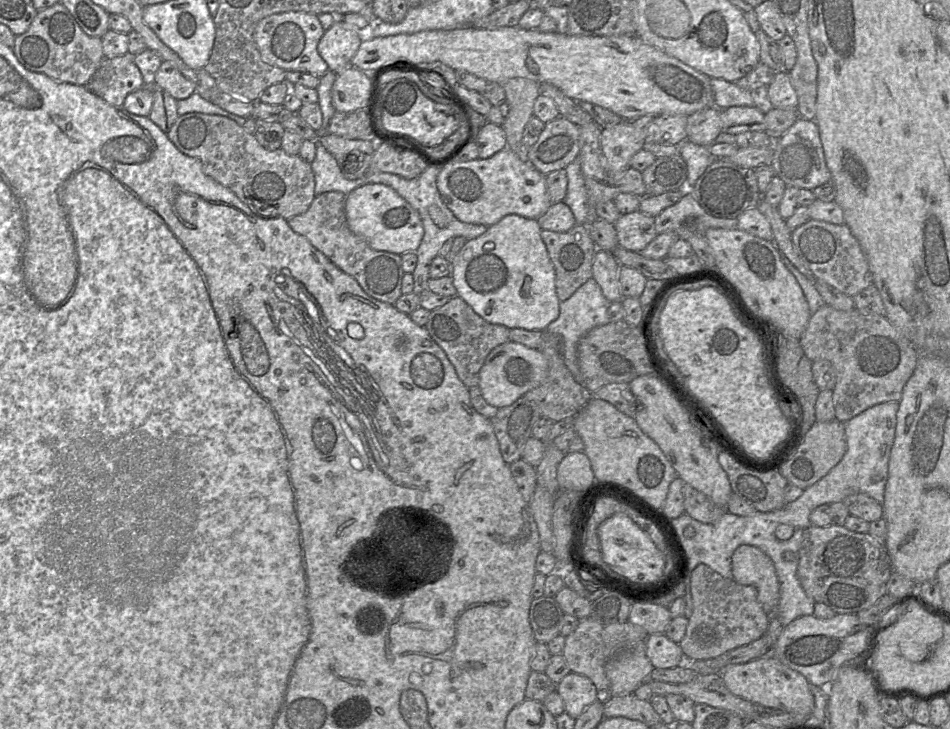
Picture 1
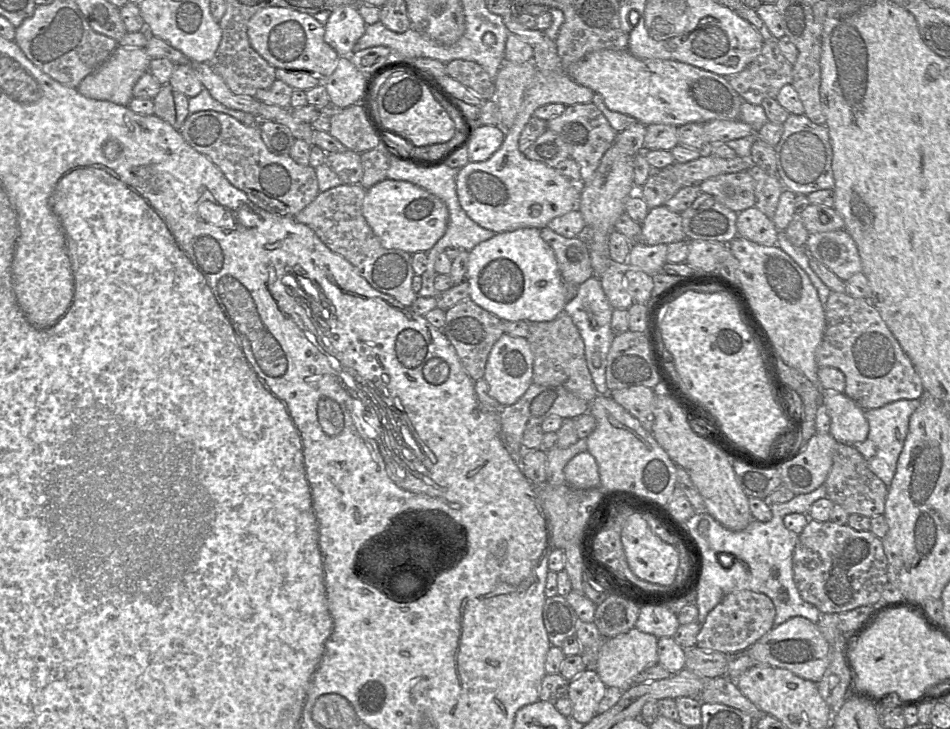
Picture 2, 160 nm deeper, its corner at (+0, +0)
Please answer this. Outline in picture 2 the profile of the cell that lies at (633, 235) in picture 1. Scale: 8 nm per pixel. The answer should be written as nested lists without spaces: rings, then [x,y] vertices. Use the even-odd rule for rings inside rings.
[[[665,205],[649,210],[641,231],[647,245],[668,245],[686,239],[680,213],[670,211]]]

